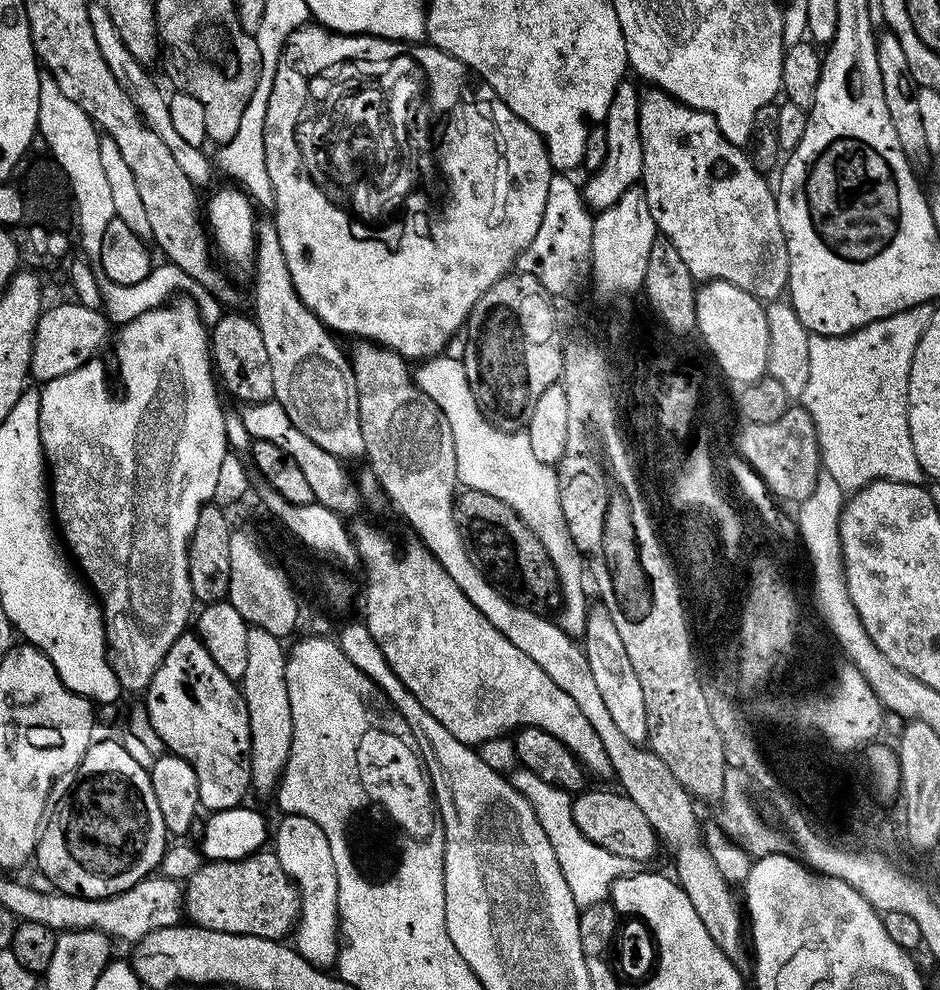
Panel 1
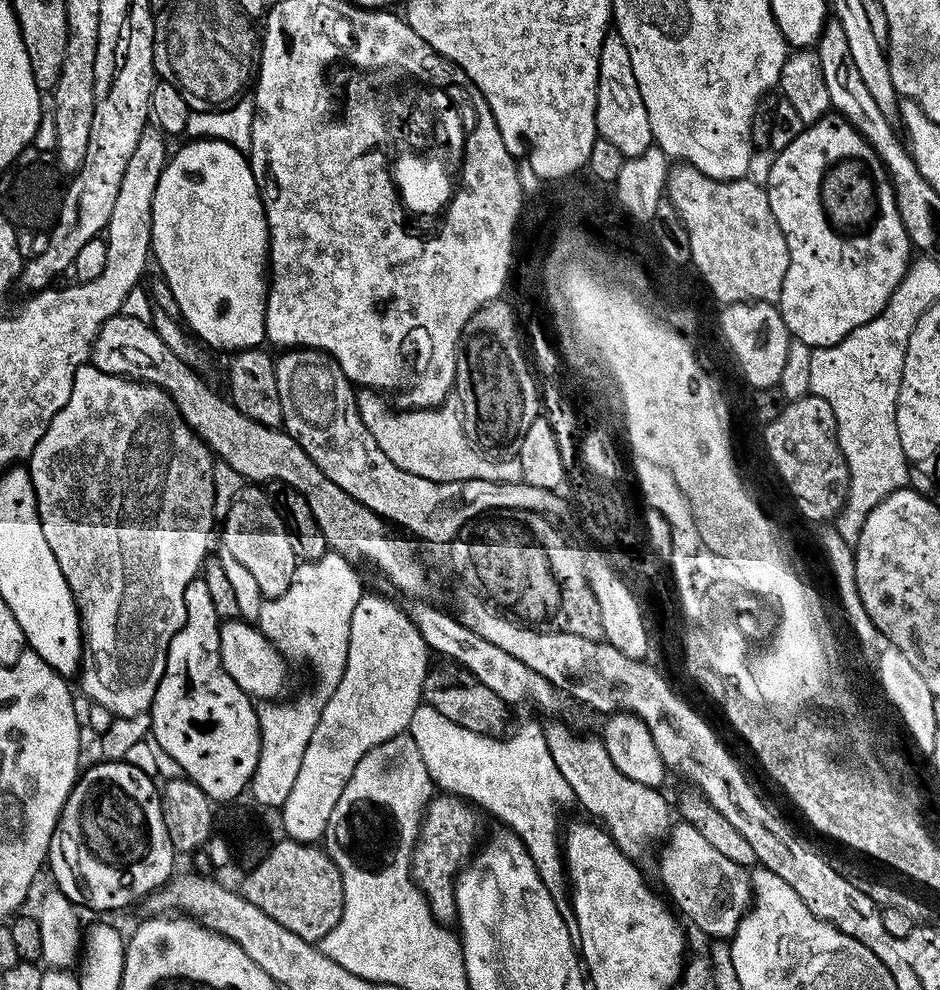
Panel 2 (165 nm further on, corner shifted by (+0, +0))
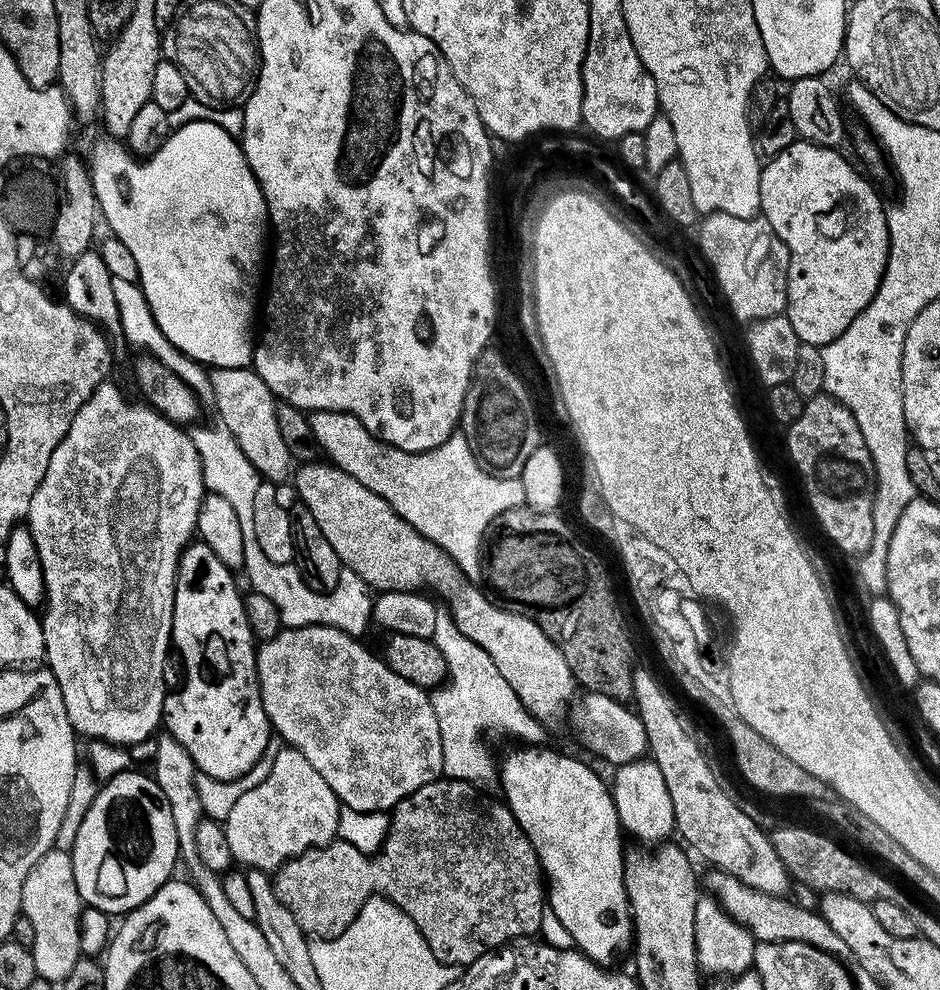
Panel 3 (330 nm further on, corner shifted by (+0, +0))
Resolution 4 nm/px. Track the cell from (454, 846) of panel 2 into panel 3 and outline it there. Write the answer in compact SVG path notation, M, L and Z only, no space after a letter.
M441 778L414 790L414 794L402 798L402 802L398 802L395 808L391 809L388 826L383 833L383 836L385 835L384 845L381 846L380 852L374 853L373 856L359 852L350 841L343 840L343 838L337 838L332 843L325 844L323 848L307 848L305 852L298 854L294 859L286 861L283 866L277 868L272 876L274 894L278 894L278 902L282 902L282 906L286 906L286 910L290 910L290 914L294 914L294 922L298 922L298 926L302 926L302 930L309 937L317 940L330 940L348 929L350 922L354 922L358 910L371 896L386 896L390 902L394 902L416 923L422 938L442 963L457 966L470 965L475 959L481 958L487 952L495 952L517 938L535 937L540 923L544 920L544 912L546 916L546 884L542 879L542 869L536 859L534 846L528 840L528 835L520 831L520 824L512 817L511 812L501 811L501 816L496 812L488 812L483 816L479 806L476 805L476 791L477 789L468 781L453 778Z

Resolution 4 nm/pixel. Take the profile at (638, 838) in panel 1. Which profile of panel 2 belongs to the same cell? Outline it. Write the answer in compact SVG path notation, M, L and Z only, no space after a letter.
M683 822L673 823L666 843L659 852L660 880L668 887L667 899L674 905L675 911L685 921L688 919L698 931L705 932L708 936L716 936L712 938L717 941L727 941L736 933L738 922L752 903L752 878L749 869L738 866L738 862L730 862L730 858L725 858L703 834L698 834L698 830L694 830L694 826Z

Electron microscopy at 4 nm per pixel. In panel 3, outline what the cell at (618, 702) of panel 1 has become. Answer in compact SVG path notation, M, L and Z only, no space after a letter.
M650 758L631 760L629 764L621 764L615 769L616 777L610 780L612 801L616 803L616 813L620 819L621 829L629 832L636 840L641 840L644 846L656 846L669 839L676 827L674 818L674 802L670 802L670 790L666 790L666 778L662 778L662 770Z

